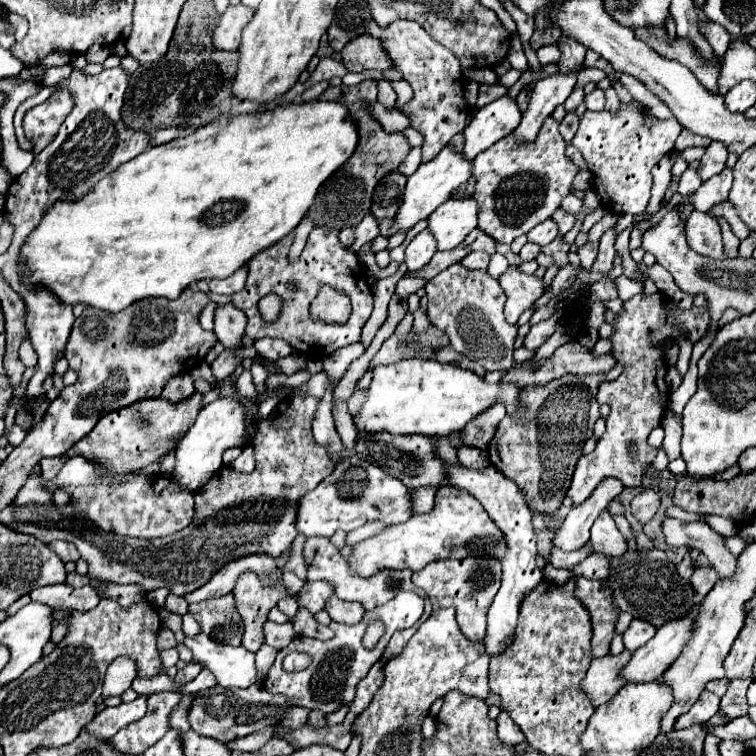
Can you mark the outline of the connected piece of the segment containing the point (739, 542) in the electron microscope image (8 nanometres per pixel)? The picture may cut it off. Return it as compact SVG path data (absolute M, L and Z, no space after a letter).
M736 534L727 538L725 544L733 555L738 556L749 545L749 541Z

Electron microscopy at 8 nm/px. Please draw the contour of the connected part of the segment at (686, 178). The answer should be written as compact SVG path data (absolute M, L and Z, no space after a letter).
M687 167L681 175L681 181L679 181L679 193L681 195L693 195L699 187L701 187L701 177L697 177L695 169Z

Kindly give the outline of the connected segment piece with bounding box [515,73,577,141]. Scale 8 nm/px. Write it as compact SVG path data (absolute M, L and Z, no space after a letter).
M557 73L551 77L539 79L533 87L529 109L523 113L523 119L515 129L515 135L521 141L533 141L545 117L549 117L553 109L569 97L575 81L577 81L577 73L569 73L569 75Z

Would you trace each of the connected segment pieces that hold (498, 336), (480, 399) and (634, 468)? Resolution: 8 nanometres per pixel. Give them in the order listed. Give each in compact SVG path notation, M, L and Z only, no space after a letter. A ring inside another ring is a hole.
M461 263L451 265L425 283L429 297L427 315L431 325L445 331L455 351L483 365L487 371L509 371L513 365L513 343L517 325L509 325L503 317L505 293L497 279L483 269L465 269Z
M403 359L391 365L377 365L373 369L373 383L369 387L369 397L359 411L359 417L355 417L355 427L367 433L389 431L393 435L411 435L411 433L451 435L459 433L467 425L467 421L489 409L493 401L501 401L507 409L507 415L523 417L525 405L519 401L519 391L521 387L513 383L487 383L483 377L475 375L473 371L461 369L457 365L441 365L429 359Z
M655 293L651 297L635 295L631 301L625 301L625 313L615 321L615 333L611 335L613 349L611 353L619 363L625 365L621 377L615 381L603 381L599 385L597 401L609 403L611 413L607 415L607 431L597 441L593 453L583 455L577 461L577 469L573 481L569 485L569 497L575 505L585 501L589 493L599 485L603 477L617 477L625 483L625 487L633 487L641 483L641 475L647 471L649 463L655 459L657 449L647 445L647 435L653 427L661 425L661 417L665 413L665 403L669 399L669 389L665 385L665 363L663 363L663 343L667 339L677 339L679 331L689 331L689 339L699 341L709 327L707 309L689 309L689 311L671 311L673 303L667 301L665 295ZM627 443L637 443L637 457L633 459L627 451Z

